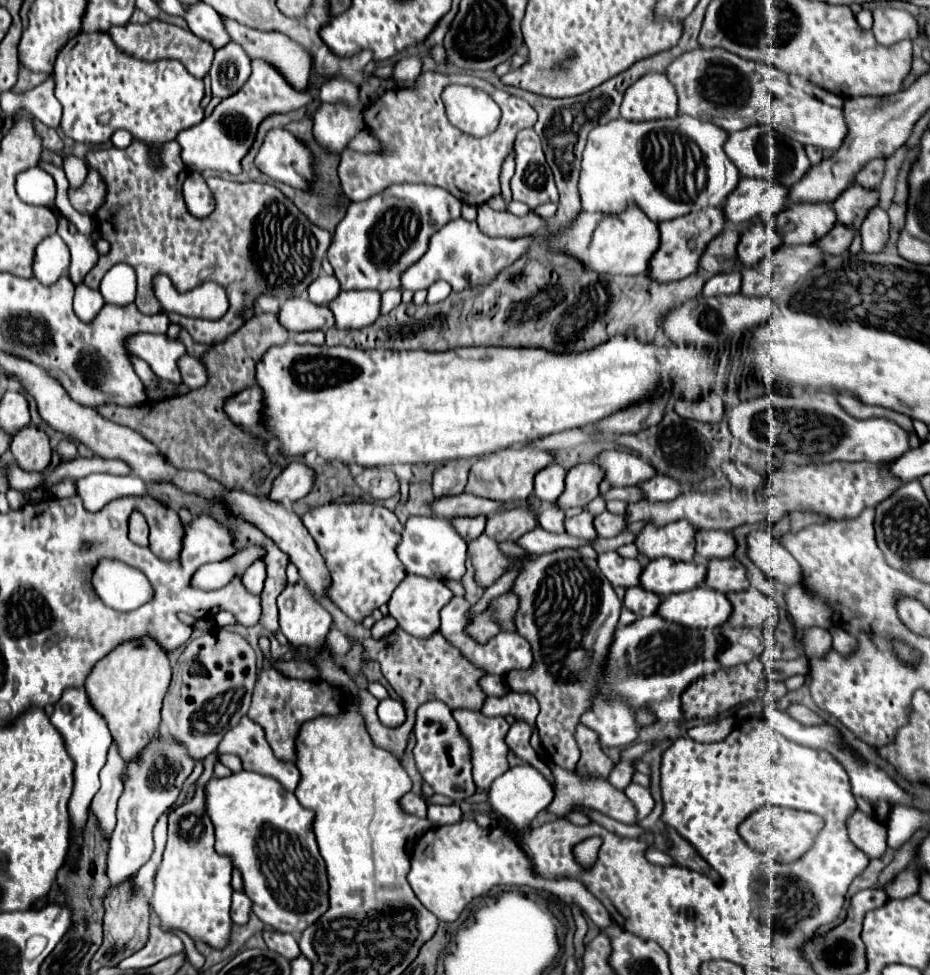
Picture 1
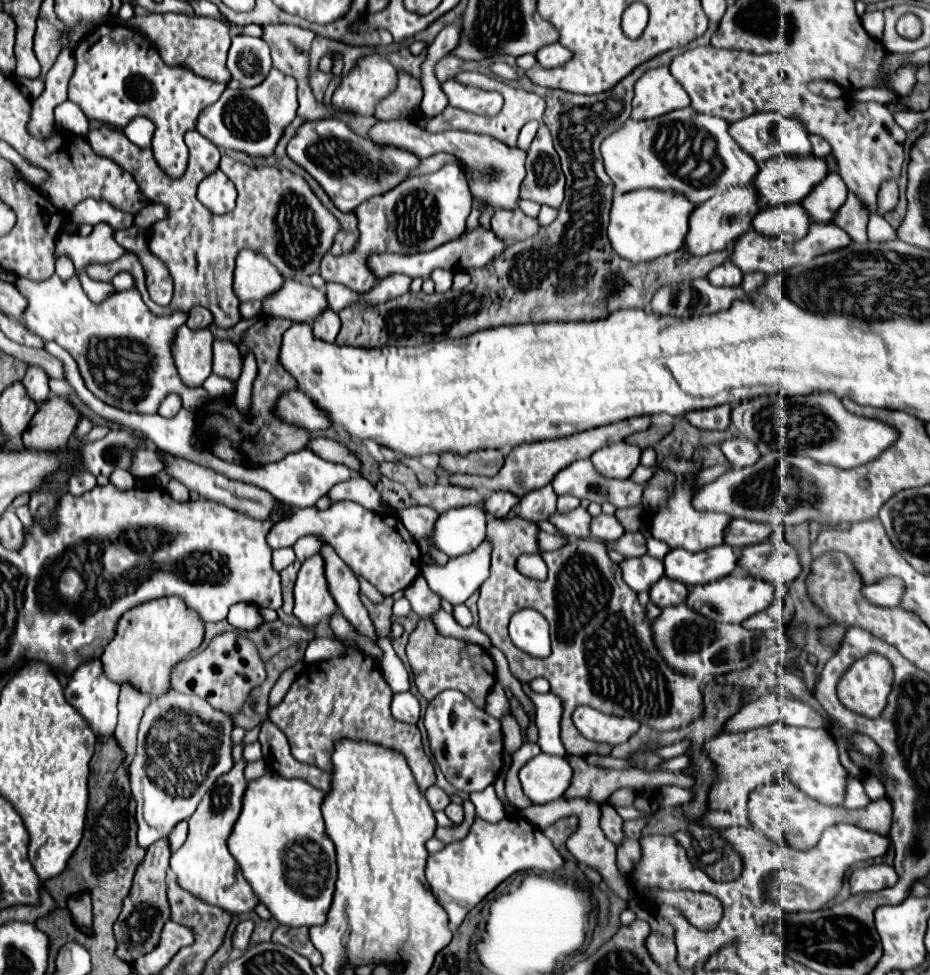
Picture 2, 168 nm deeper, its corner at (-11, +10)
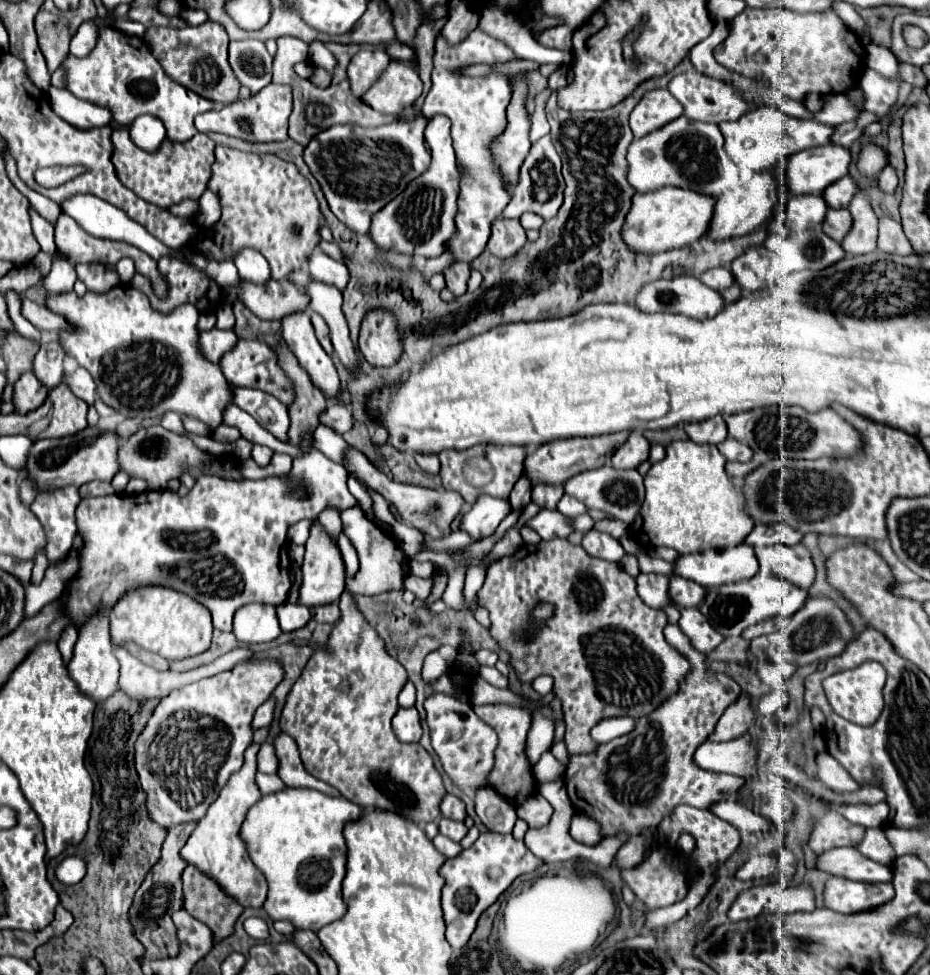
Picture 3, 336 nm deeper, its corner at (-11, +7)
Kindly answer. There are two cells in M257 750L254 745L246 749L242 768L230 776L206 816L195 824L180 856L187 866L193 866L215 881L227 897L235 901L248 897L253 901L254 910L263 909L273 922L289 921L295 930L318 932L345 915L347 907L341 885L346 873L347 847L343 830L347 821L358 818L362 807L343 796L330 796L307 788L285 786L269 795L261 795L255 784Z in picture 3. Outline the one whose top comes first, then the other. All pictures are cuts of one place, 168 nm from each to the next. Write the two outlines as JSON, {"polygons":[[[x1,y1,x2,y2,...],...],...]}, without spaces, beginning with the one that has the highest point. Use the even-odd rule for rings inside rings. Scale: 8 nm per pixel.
{"polygons":[[[254,745,246,749,242,768,230,776,219,797,210,805,206,816,195,824,195,829,182,847,180,856,187,866,193,866,215,881,227,897,235,901,242,901,248,897,253,901,254,910,261,910,267,896,267,881,262,872,252,863,239,835,246,812,263,796,255,784,257,750,258,747]],[[285,786,263,795,246,812,239,835,267,881,263,911,273,922,289,921,295,930,318,932,345,915,341,885,347,847,343,830,347,821,358,818,361,808,343,796]]]}

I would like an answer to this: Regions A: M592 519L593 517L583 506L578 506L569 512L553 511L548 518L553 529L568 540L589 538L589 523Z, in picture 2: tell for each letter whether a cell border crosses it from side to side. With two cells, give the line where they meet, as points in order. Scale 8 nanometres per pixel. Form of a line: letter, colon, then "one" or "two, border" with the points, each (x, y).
A: one

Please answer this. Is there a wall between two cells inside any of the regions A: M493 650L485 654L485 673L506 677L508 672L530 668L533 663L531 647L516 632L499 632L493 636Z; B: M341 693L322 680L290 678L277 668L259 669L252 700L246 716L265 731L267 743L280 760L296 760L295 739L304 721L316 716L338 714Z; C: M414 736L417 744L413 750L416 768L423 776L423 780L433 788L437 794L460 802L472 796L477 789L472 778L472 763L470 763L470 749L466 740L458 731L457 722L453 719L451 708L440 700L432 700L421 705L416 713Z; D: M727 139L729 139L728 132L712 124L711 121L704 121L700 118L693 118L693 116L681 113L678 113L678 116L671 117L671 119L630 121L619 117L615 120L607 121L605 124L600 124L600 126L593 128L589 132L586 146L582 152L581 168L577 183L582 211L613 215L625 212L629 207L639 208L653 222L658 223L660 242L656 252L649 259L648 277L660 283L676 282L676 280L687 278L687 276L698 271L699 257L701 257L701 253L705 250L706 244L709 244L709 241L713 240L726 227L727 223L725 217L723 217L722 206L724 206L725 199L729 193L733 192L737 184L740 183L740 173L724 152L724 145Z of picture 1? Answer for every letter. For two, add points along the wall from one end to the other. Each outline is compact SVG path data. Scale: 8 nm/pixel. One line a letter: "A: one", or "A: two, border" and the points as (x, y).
A: one
B: one
C: one
D: two, border (721, 208), (705, 207), (694, 209), (679, 217), (657, 222)

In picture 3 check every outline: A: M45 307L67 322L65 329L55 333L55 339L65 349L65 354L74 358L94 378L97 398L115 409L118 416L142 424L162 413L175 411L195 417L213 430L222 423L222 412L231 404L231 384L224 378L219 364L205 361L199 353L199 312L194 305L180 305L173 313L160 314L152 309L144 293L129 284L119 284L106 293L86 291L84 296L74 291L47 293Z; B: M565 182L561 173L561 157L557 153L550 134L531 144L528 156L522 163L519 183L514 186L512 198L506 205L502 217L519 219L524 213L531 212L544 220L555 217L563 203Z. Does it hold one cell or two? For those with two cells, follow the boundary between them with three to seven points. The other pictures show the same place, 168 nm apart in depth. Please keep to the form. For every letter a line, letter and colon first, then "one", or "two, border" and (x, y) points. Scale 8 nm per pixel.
A: one
B: one

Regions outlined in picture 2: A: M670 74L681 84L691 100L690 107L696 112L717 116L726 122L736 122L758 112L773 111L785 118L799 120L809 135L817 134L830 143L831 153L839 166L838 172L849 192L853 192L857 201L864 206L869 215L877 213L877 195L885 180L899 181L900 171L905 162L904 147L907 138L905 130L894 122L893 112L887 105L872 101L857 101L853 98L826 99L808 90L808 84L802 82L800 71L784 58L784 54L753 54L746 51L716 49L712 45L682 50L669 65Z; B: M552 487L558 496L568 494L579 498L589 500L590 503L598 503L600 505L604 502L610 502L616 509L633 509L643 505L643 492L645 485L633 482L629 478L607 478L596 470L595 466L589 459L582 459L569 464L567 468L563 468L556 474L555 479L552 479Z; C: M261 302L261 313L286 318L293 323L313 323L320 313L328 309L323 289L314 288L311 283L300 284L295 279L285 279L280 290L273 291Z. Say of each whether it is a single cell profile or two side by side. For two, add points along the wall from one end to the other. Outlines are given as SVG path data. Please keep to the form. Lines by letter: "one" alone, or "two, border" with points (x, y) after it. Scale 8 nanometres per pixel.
A: one
B: one
C: one

